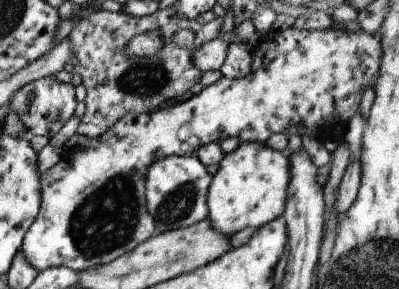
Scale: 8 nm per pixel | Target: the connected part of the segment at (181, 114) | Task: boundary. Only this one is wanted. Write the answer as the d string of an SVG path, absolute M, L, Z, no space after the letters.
M289 27L286 30L270 30L263 36L259 43L250 49L252 53L252 66L250 72L242 78L230 78L224 75L219 80L204 87L199 94L187 95L182 101L171 102L166 106L154 110L154 112L128 112L126 116L120 118L95 140L95 145L86 146L84 149L78 149L70 158L60 159L60 161L50 167L46 172L41 174L40 180L42 184L42 202L38 216L34 219L32 226L26 232L21 250L24 252L24 258L32 264L32 268L36 268L37 272L50 267L67 266L70 270L82 272L86 268L94 268L100 264L108 264L116 258L120 258L126 252L134 250L138 244L149 239L156 234L155 218L153 214L146 208L146 172L148 168L161 158L166 156L188 156L194 154L198 148L208 143L222 144L222 140L226 138L235 138L241 140L242 143L254 142L260 140L265 142L272 134L288 133L289 130L295 128L307 128L311 130L312 134L316 136L320 144L323 144L327 138L330 142L339 142L342 137L342 130L345 130L346 123L350 122L356 114L359 113L359 105L364 94L368 88L375 88L376 80L378 80L378 73L380 70L382 55L382 32L368 34L364 30L354 31L343 27L330 27L326 30L298 30L297 28Z

